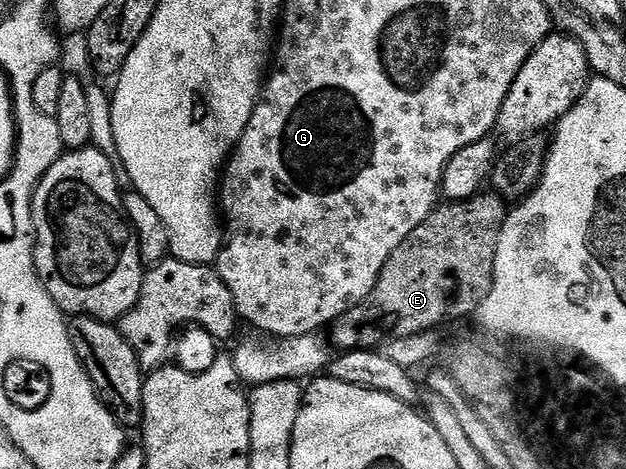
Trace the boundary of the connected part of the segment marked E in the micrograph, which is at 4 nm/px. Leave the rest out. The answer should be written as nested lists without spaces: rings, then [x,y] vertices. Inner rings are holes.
[[[481,193],[474,196],[473,199],[464,199],[460,203],[451,201],[441,202],[436,210],[430,213],[430,217],[426,222],[422,225],[418,225],[418,229],[414,229],[414,233],[410,233],[410,237],[406,237],[406,241],[402,241],[402,245],[398,245],[398,249],[394,249],[394,253],[388,258],[387,265],[382,269],[382,273],[378,277],[376,288],[373,289],[373,291],[371,291],[371,293],[369,293],[369,295],[367,295],[354,309],[350,309],[345,315],[338,317],[335,323],[331,324],[331,346],[340,353],[346,351],[359,351],[361,349],[376,349],[379,348],[389,336],[393,339],[401,339],[402,337],[410,337],[411,335],[422,335],[431,332],[433,330],[431,327],[436,327],[439,323],[444,323],[447,319],[454,318],[455,315],[460,319],[466,318],[467,315],[475,316],[477,312],[479,312],[480,304],[483,303],[492,288],[496,246],[500,240],[500,229],[504,226],[505,218],[505,200],[501,199],[500,196],[495,193]]]

